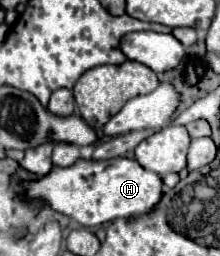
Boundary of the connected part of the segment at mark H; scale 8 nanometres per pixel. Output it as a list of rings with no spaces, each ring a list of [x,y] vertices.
[[[77,160],[67,168],[53,168],[37,182],[23,184],[29,200],[47,200],[53,210],[77,220],[83,226],[101,226],[115,218],[137,218],[151,214],[163,198],[159,174],[145,170],[137,160]]]

